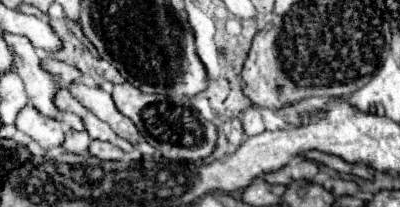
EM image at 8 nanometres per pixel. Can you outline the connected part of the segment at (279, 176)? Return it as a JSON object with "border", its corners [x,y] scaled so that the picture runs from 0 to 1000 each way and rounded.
{"border":[[[730,783],[730,792],[715,792],[705,821],[680,831],[675,850],[660,850],[660,870],[665,870],[670,889],[720,899],[720,889],[730,889],[735,870],[785,879],[790,841],[795,841],[795,802],[790,802],[785,783]]]}

